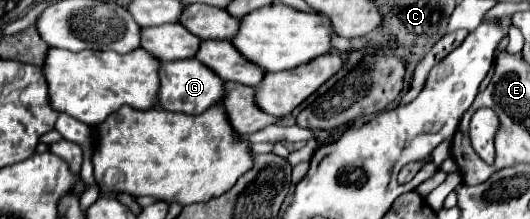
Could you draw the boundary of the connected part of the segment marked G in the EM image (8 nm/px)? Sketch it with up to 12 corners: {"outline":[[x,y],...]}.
{"outline":[[163,62],[159,106],[203,114],[225,82],[205,64]]}

